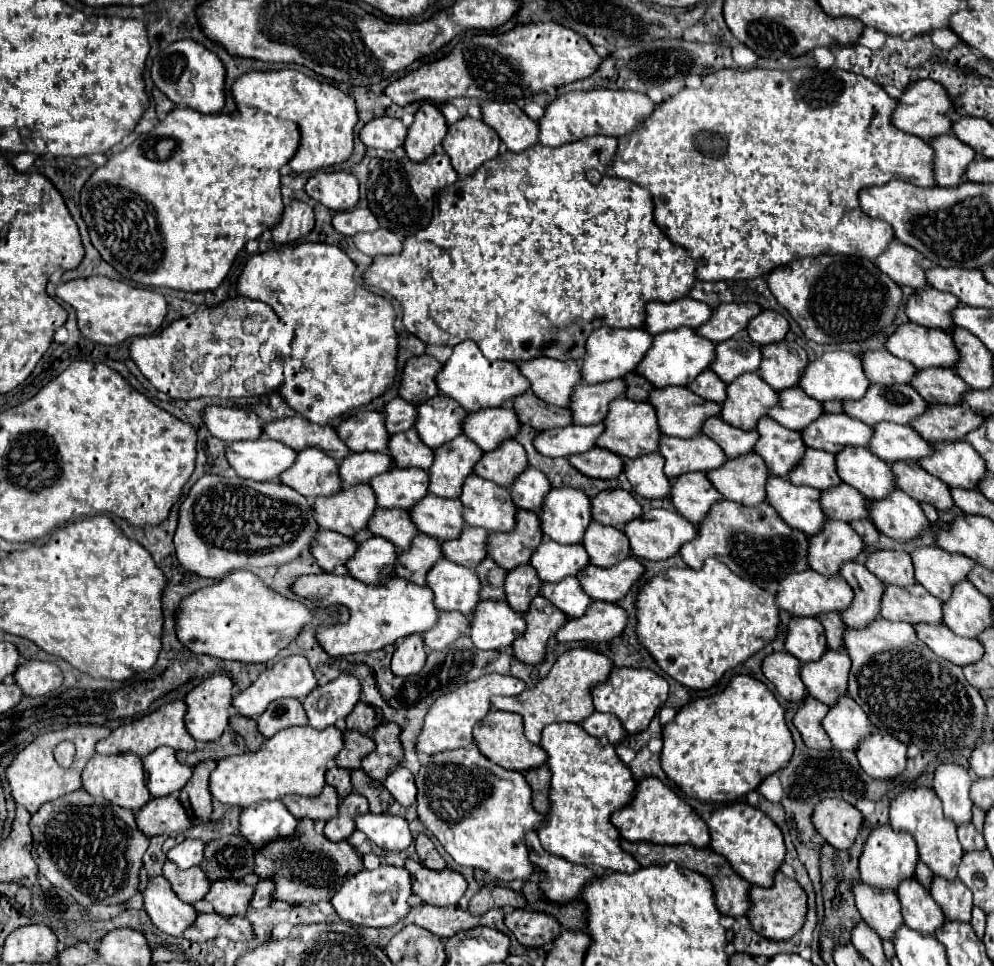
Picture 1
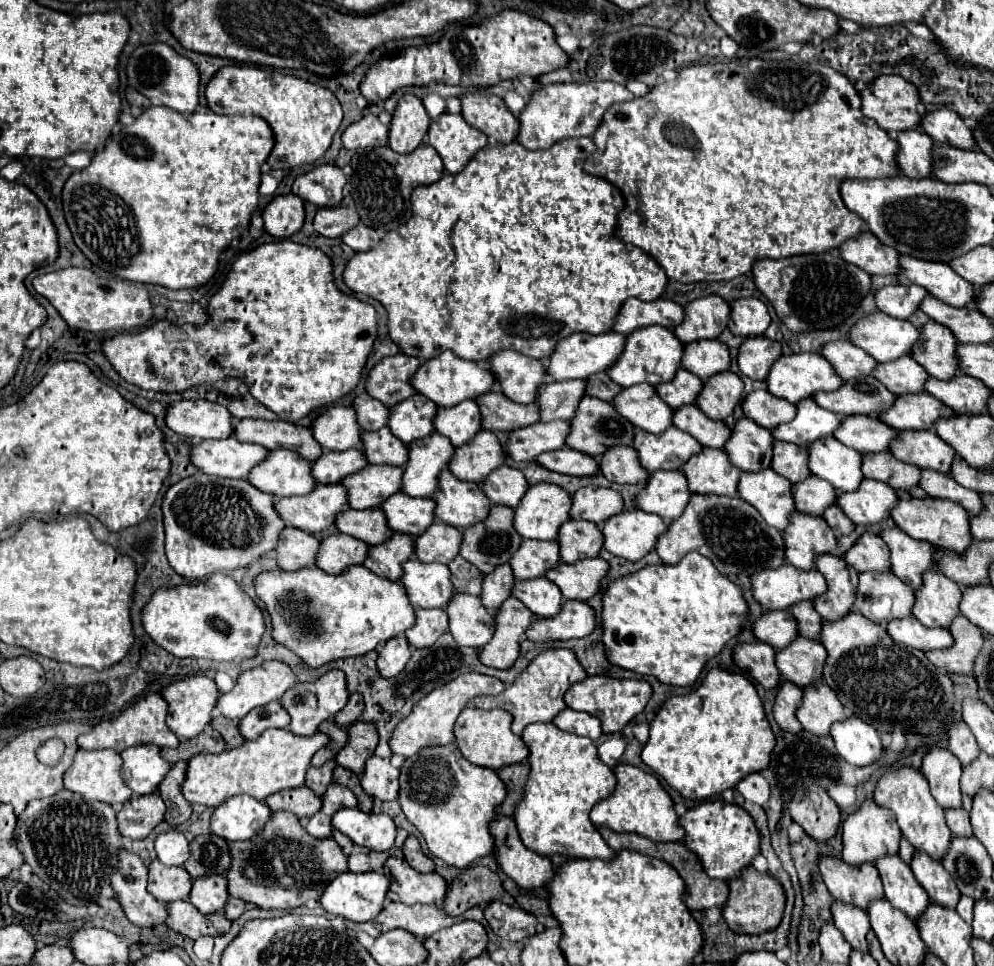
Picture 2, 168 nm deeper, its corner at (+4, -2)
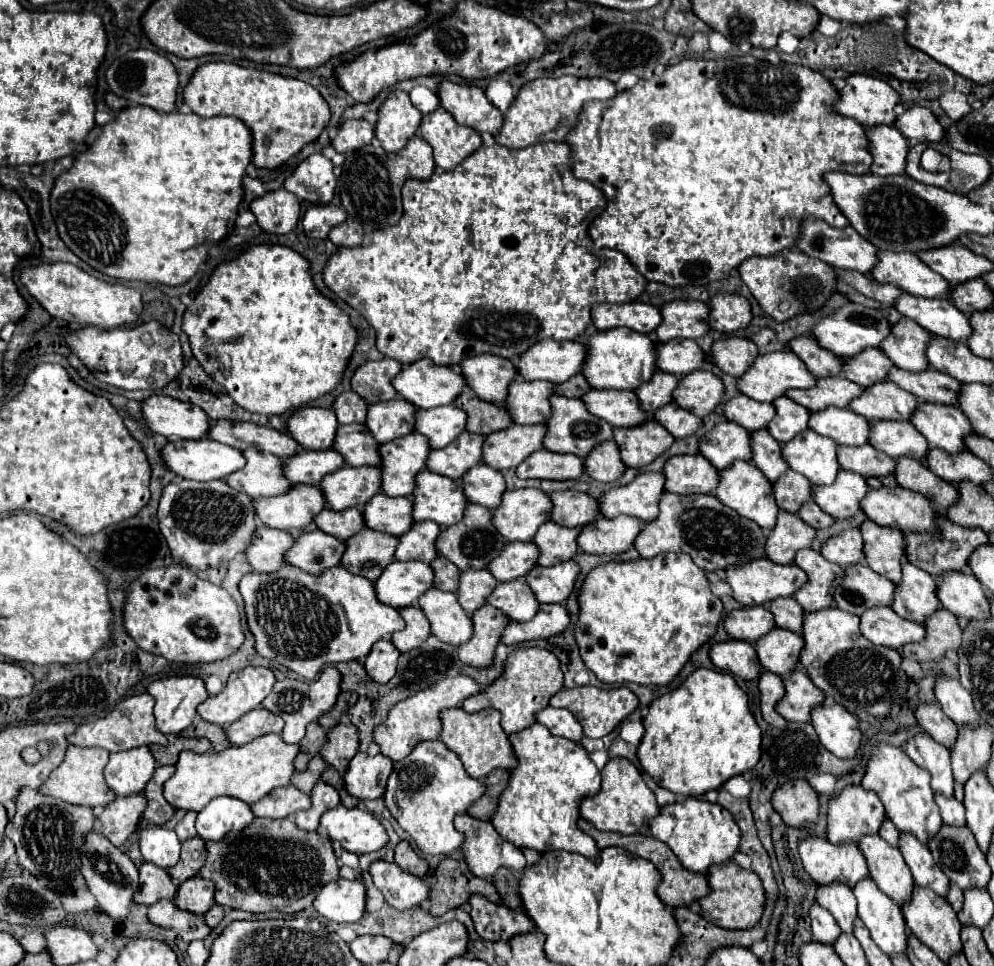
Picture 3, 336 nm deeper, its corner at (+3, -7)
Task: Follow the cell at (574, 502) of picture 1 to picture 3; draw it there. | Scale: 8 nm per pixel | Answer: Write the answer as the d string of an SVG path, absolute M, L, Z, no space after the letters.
M538 488L506 490L500 506L492 510L492 526L510 542L530 542L536 530L550 520L550 510L548 494Z

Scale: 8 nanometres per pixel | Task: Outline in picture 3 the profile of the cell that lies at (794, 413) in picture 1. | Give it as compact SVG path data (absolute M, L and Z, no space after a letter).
M736 396L728 402L722 404L722 412L726 416L726 420L732 420L740 426L744 426L746 430L760 430L764 428L772 418L774 418L774 406L772 404L760 404L754 402L748 396Z

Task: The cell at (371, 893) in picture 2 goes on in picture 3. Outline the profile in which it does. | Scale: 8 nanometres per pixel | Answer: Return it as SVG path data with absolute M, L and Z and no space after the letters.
M334 880L320 890L314 908L320 916L334 922L358 922L364 916L366 888L360 880Z

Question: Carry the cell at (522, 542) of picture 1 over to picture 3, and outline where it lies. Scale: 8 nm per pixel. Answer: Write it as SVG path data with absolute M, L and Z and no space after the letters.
M470 504L468 510L464 510L464 522L460 526L448 526L440 532L440 538L436 540L438 554L448 558L452 564L458 566L458 570L478 570L486 568L492 558L496 558L504 546L504 538L496 532L496 528L490 524L490 510L478 504Z

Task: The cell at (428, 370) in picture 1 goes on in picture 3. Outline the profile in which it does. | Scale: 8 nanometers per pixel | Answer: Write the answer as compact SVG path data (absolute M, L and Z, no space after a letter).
M384 358L380 362L368 360L354 370L354 374L350 378L352 390L356 394L360 394L368 404L392 400L392 398L396 398L396 390L392 388L392 378L400 370L402 370L402 366L392 358Z

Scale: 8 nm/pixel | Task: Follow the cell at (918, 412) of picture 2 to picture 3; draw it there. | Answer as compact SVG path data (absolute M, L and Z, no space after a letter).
M888 380L864 388L864 394L848 404L852 412L864 416L866 420L910 420L916 406L918 398Z

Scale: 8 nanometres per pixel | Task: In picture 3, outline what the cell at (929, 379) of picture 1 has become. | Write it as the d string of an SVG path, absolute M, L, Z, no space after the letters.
M864 350L864 354L856 354L856 358L842 358L844 360L844 374L848 380L860 386L872 386L880 380L886 380L890 368L894 368L892 360L886 358L880 350Z

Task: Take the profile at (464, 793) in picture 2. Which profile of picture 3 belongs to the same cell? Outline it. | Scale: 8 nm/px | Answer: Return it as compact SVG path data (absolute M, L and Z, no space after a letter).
M426 740L420 742L404 760L394 762L382 800L392 818L396 818L402 830L412 836L422 854L446 856L458 850L464 840L464 834L454 828L454 816L466 812L466 808L482 794L484 784L464 772L460 758L448 750L444 742Z

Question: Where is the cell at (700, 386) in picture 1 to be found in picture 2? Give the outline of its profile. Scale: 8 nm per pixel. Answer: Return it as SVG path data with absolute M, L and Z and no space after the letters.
M679 369L673 381L657 385L657 393L671 409L679 409L679 405L695 405L701 389L703 381L699 381L693 373L687 373L687 369Z

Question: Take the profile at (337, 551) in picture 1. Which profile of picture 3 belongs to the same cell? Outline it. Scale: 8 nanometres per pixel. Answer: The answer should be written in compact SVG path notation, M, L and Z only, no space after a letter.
M260 526L244 554L256 572L276 572L284 564L284 554L292 542L292 536L284 530Z

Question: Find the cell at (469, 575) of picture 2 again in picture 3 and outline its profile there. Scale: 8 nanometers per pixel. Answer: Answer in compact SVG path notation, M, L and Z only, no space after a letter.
M436 556L432 562L430 562L432 570L434 570L434 578L436 578L436 584L434 588L438 590L444 590L444 592L456 592L458 588L458 568L448 562L444 556Z

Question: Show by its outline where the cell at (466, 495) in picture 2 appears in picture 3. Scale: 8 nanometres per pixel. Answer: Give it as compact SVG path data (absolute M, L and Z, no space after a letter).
M430 470L416 474L416 490L412 494L412 502L412 518L416 522L432 520L442 528L458 524L462 520L464 508L468 506L460 482Z

